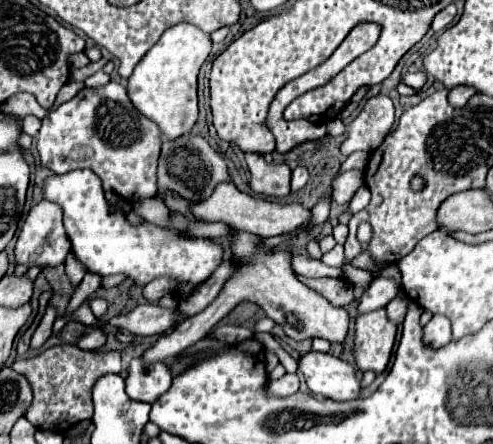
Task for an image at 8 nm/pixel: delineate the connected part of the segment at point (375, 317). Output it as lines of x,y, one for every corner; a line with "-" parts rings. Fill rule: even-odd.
383,309
357,317
353,357
363,373
373,371
375,375
381,375
385,371
395,343
395,333
397,327
387,319

